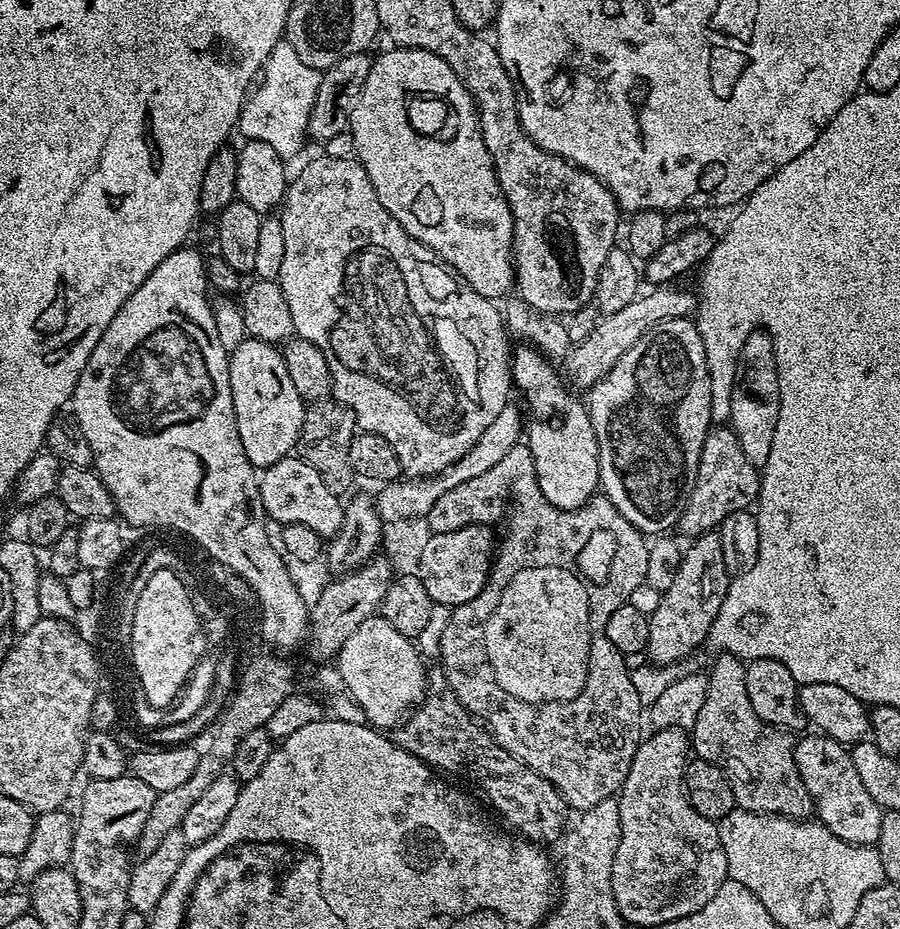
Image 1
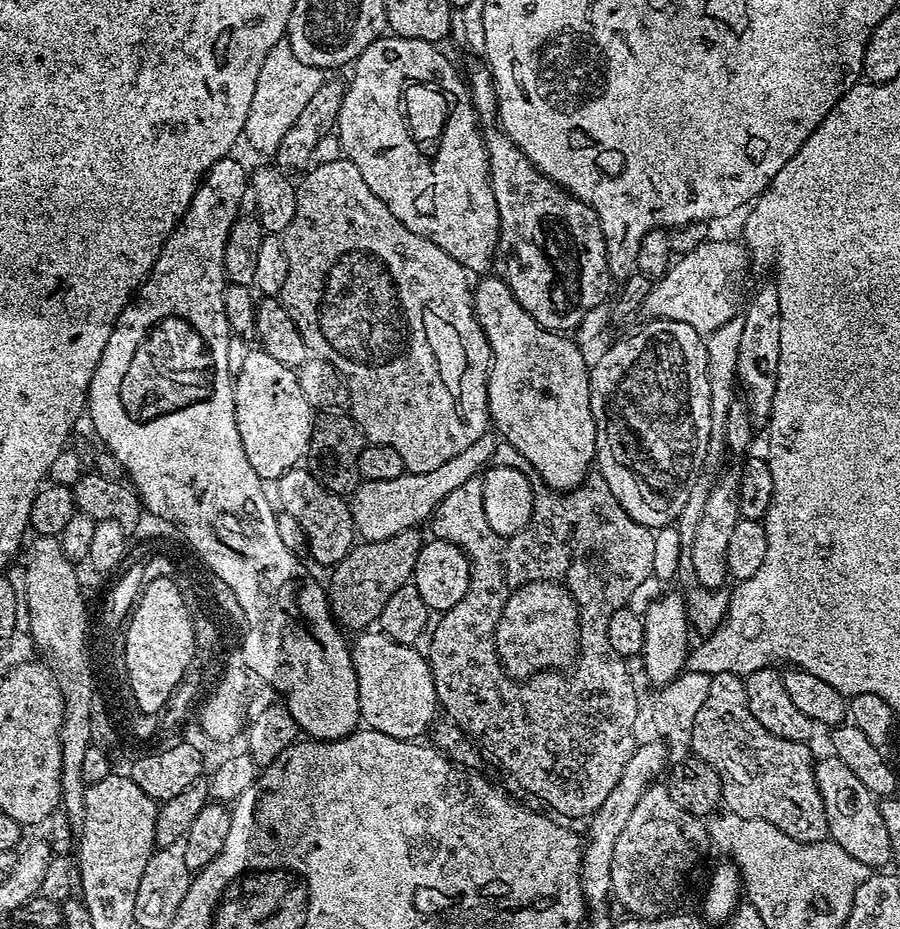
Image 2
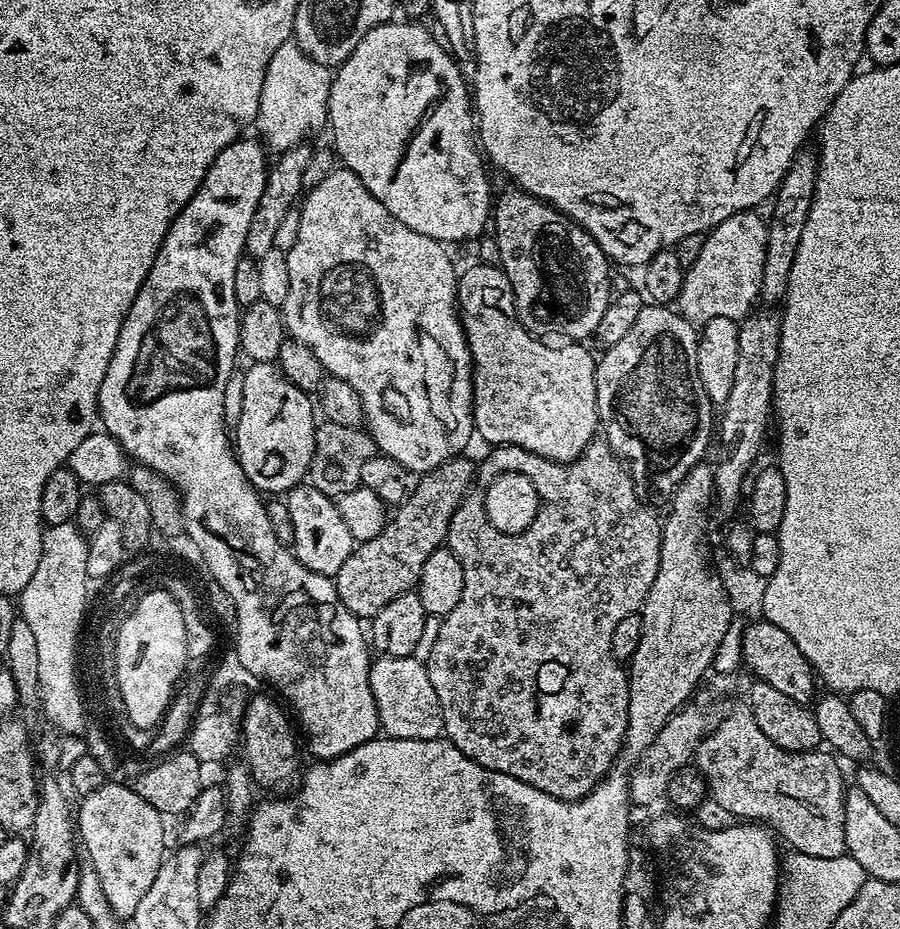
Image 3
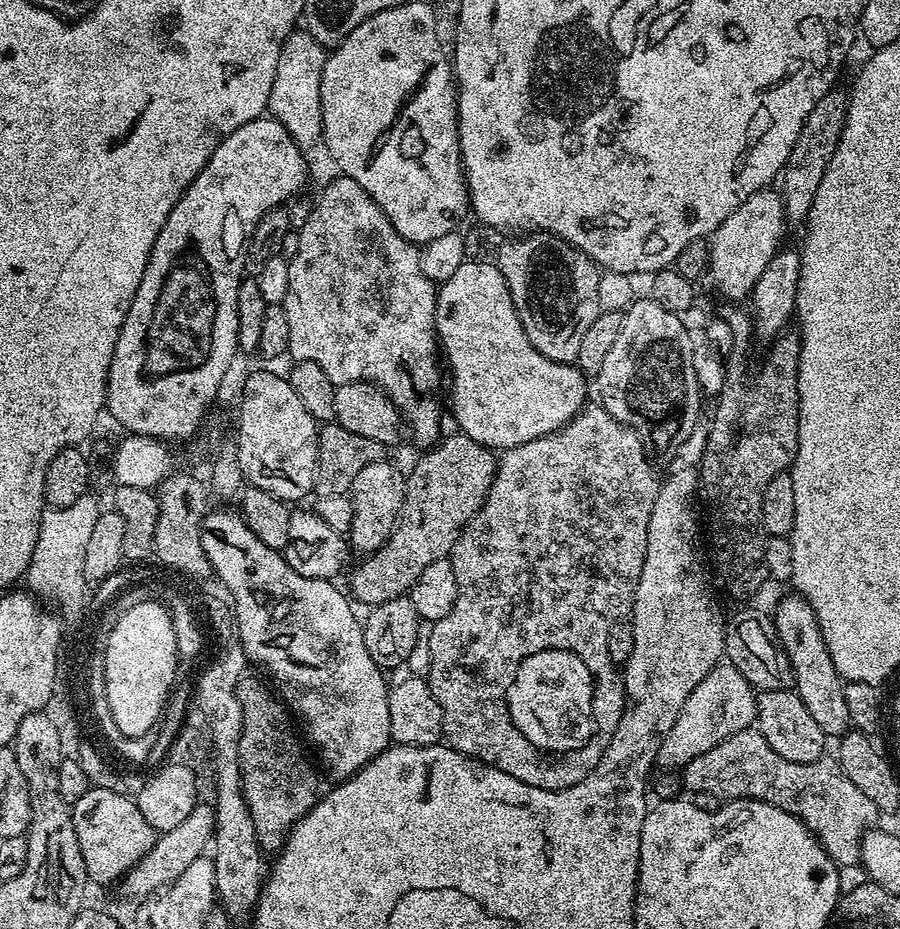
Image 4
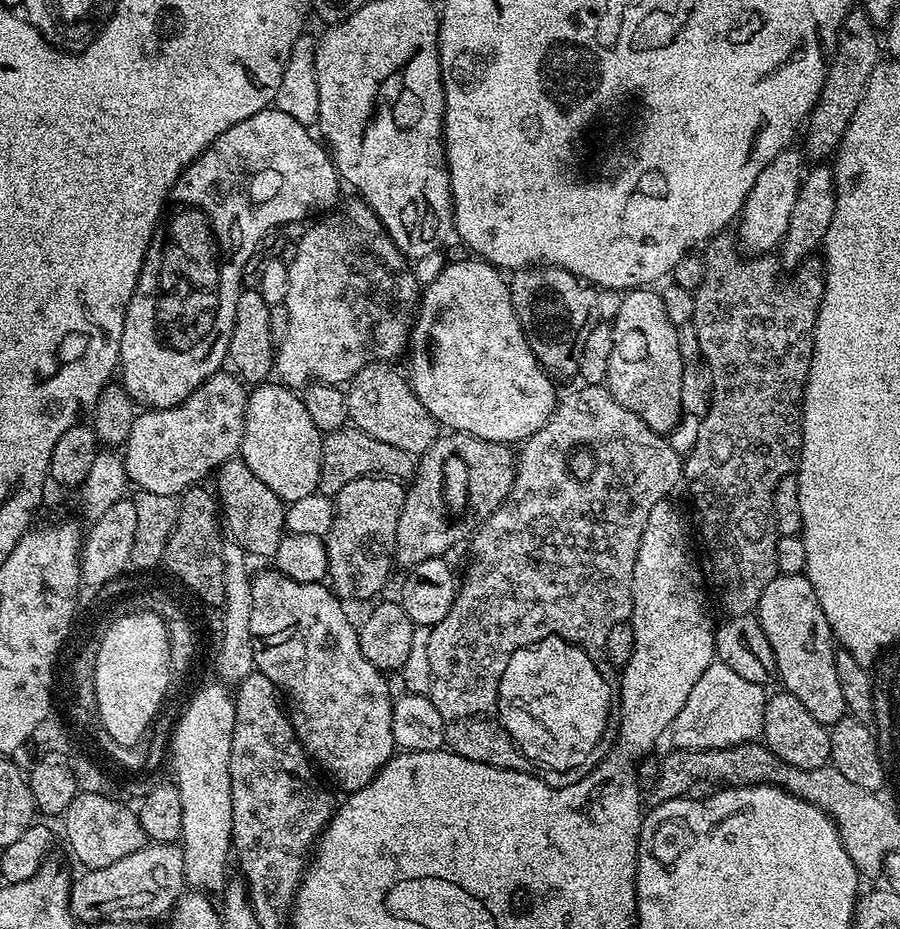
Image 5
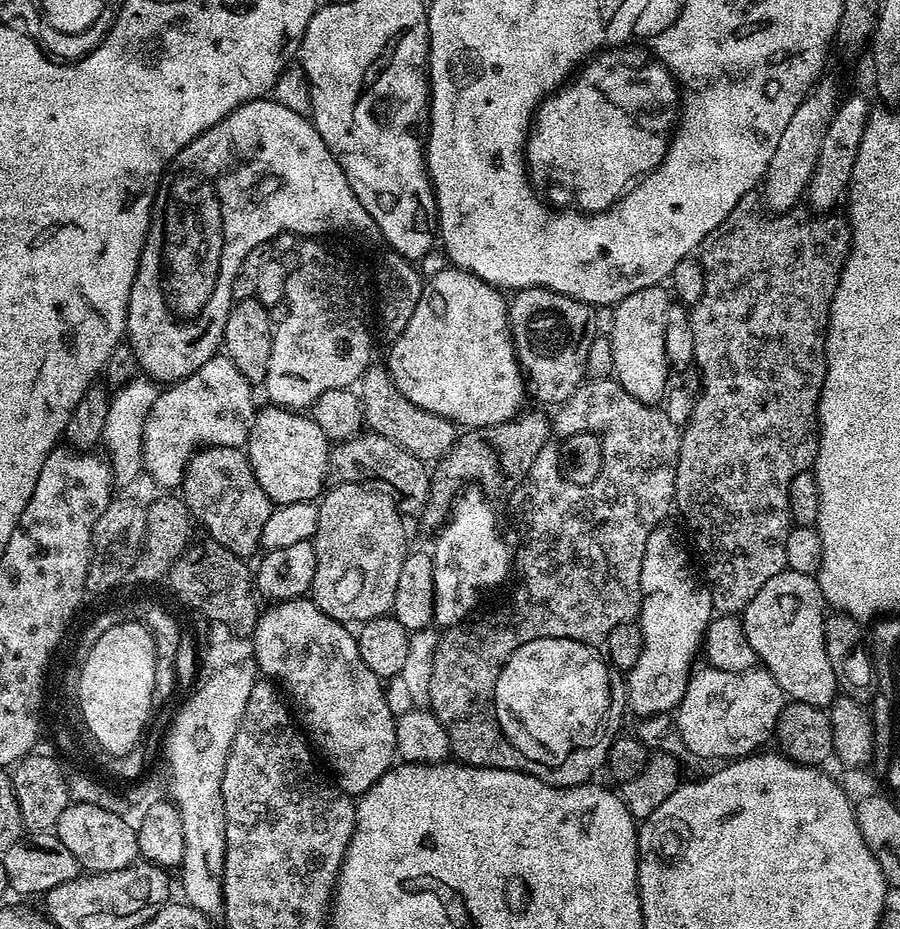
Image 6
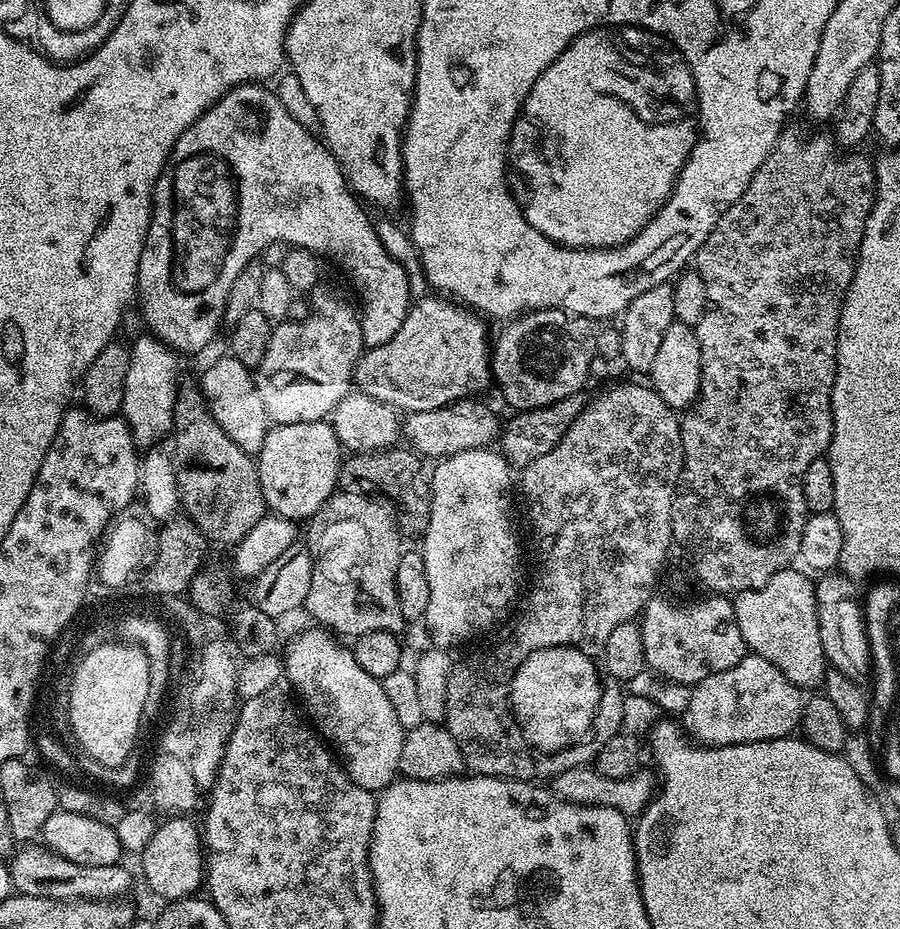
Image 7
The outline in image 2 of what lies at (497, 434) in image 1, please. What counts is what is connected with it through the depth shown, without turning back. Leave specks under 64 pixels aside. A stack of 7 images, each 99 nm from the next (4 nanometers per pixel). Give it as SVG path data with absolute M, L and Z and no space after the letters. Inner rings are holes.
M485 434L478 438L478 442L470 442L462 454L454 454L450 462L442 462L442 466L434 466L434 470L429 472L405 471L404 475L389 480L364 480L350 497L352 523L357 533L365 541L385 540L400 532L415 529L420 526L416 524L423 520L425 523L442 502L442 498L446 498L446 494L458 490L462 482L470 482L470 478L480 476L482 470L493 463L496 444L498 440L495 435Z

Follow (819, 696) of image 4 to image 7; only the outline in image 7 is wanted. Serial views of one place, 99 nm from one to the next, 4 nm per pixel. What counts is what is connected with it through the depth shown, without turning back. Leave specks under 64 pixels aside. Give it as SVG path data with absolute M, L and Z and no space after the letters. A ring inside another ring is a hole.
M796 566L783 568L766 586L739 593L734 600L734 614L749 653L778 666L798 689L816 690L823 685L830 665L822 650L822 634L818 634L816 586L807 571Z

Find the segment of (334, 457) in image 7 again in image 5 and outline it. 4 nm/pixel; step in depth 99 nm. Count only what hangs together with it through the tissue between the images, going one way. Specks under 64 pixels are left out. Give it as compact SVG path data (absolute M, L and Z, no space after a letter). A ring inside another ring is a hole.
M263 382L248 392L239 455L280 500L291 502L317 491L321 454L322 433L293 389L279 382Z

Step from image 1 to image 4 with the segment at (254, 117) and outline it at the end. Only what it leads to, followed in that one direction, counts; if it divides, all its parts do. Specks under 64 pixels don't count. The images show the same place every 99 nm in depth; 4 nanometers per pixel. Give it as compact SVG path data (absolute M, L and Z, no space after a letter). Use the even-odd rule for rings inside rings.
M294 30L284 39L284 45L278 58L278 70L274 74L274 84L270 86L270 98L267 111L271 119L286 126L290 138L302 150L308 150L311 144L319 145L324 134L322 122L322 70L326 59L325 45L319 44L306 30Z

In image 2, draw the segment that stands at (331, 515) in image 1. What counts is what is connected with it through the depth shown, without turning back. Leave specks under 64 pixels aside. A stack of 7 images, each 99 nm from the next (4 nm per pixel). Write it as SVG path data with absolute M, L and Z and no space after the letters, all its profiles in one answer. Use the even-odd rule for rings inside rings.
M304 466L291 468L275 480L274 488L276 488L275 499L278 504L278 499L280 499L279 507L286 514L290 514L299 526L302 526L308 539L307 551L318 563L334 566L354 547L352 536L357 535L357 530L355 524L352 523L349 501L323 488L315 472Z

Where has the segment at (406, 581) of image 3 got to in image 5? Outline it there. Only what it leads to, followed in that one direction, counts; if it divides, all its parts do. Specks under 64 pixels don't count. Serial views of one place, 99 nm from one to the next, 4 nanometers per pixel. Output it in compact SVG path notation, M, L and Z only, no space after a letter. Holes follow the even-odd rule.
M454 431L437 435L436 441L420 453L416 461L416 474L406 488L402 514L398 518L395 563L407 570L418 562L426 562L426 558L447 557L455 544L463 540L465 543L478 525L490 518L490 514L494 514L494 510L498 510L498 506L510 494L516 477L517 459L517 453L509 445L490 442L486 438Z

